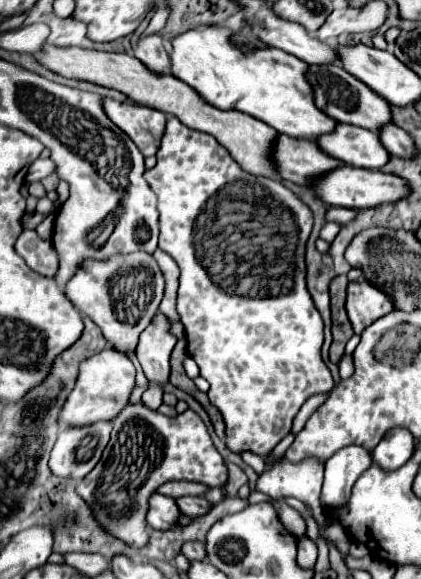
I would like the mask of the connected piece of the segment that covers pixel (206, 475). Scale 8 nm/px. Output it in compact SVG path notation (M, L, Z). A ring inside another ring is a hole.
M129 403L113 421L111 441L97 467L79 481L77 493L93 507L93 513L101 519L103 527L109 527L109 531L119 539L125 539L125 543L141 547L149 541L145 523L147 497L159 485L173 479L195 481L207 487L225 483L227 467L215 449L205 423L193 409L167 417L159 411L151 411L143 403Z

